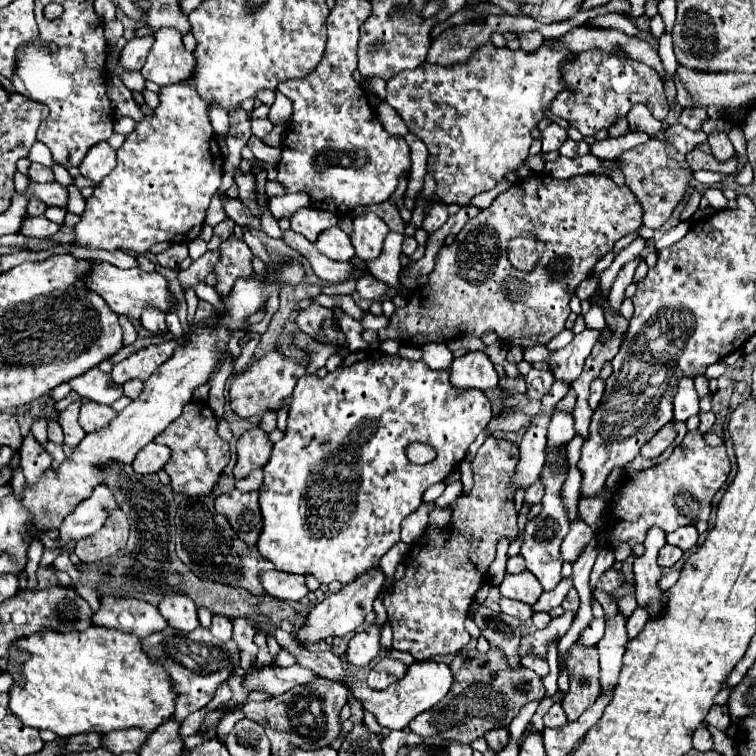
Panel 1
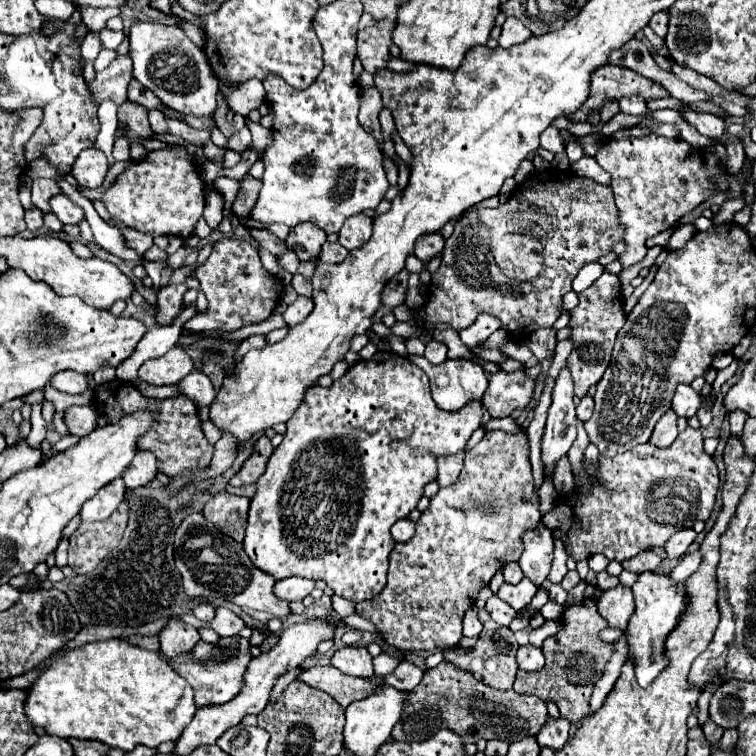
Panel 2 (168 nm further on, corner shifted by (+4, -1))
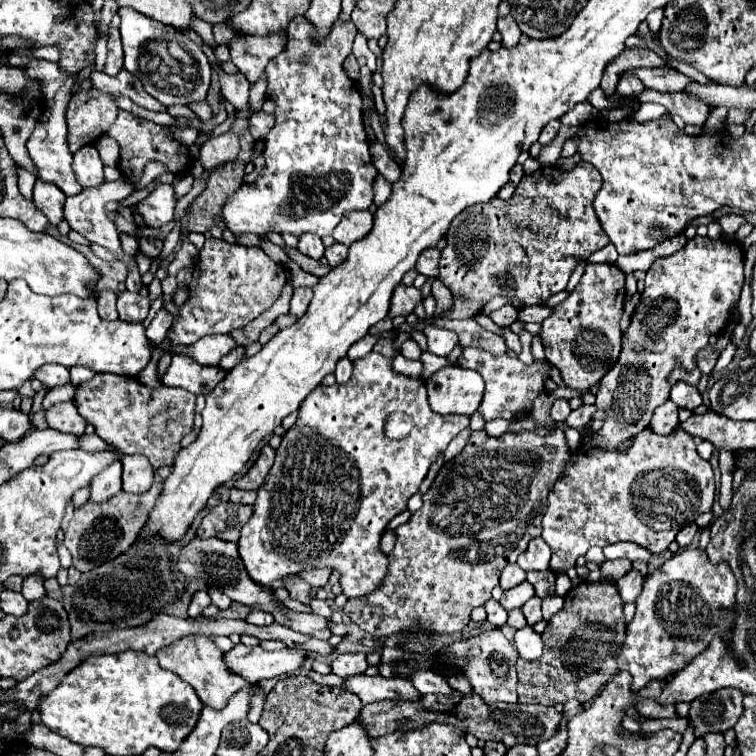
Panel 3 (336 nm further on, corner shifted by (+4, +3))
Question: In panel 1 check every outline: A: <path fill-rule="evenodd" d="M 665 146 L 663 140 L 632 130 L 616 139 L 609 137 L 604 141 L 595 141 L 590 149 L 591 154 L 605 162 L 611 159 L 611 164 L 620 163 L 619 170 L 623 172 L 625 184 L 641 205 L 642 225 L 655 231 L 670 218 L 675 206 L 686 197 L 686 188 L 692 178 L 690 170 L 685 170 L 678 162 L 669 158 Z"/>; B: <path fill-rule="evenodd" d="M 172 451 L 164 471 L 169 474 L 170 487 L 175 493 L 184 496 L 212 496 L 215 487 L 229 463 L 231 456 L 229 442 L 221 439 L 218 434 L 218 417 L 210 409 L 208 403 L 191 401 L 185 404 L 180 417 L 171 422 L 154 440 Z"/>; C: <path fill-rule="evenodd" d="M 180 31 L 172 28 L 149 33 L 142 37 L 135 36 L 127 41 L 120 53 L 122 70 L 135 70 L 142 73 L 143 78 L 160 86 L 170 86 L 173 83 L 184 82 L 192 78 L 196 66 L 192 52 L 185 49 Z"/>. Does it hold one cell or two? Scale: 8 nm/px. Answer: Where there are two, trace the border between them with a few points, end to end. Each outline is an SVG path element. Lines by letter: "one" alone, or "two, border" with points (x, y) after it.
A: two, border (650, 137), (644, 142), (629, 148), (617, 161)
B: one
C: two, border (154, 32), (152, 45), (140, 70)

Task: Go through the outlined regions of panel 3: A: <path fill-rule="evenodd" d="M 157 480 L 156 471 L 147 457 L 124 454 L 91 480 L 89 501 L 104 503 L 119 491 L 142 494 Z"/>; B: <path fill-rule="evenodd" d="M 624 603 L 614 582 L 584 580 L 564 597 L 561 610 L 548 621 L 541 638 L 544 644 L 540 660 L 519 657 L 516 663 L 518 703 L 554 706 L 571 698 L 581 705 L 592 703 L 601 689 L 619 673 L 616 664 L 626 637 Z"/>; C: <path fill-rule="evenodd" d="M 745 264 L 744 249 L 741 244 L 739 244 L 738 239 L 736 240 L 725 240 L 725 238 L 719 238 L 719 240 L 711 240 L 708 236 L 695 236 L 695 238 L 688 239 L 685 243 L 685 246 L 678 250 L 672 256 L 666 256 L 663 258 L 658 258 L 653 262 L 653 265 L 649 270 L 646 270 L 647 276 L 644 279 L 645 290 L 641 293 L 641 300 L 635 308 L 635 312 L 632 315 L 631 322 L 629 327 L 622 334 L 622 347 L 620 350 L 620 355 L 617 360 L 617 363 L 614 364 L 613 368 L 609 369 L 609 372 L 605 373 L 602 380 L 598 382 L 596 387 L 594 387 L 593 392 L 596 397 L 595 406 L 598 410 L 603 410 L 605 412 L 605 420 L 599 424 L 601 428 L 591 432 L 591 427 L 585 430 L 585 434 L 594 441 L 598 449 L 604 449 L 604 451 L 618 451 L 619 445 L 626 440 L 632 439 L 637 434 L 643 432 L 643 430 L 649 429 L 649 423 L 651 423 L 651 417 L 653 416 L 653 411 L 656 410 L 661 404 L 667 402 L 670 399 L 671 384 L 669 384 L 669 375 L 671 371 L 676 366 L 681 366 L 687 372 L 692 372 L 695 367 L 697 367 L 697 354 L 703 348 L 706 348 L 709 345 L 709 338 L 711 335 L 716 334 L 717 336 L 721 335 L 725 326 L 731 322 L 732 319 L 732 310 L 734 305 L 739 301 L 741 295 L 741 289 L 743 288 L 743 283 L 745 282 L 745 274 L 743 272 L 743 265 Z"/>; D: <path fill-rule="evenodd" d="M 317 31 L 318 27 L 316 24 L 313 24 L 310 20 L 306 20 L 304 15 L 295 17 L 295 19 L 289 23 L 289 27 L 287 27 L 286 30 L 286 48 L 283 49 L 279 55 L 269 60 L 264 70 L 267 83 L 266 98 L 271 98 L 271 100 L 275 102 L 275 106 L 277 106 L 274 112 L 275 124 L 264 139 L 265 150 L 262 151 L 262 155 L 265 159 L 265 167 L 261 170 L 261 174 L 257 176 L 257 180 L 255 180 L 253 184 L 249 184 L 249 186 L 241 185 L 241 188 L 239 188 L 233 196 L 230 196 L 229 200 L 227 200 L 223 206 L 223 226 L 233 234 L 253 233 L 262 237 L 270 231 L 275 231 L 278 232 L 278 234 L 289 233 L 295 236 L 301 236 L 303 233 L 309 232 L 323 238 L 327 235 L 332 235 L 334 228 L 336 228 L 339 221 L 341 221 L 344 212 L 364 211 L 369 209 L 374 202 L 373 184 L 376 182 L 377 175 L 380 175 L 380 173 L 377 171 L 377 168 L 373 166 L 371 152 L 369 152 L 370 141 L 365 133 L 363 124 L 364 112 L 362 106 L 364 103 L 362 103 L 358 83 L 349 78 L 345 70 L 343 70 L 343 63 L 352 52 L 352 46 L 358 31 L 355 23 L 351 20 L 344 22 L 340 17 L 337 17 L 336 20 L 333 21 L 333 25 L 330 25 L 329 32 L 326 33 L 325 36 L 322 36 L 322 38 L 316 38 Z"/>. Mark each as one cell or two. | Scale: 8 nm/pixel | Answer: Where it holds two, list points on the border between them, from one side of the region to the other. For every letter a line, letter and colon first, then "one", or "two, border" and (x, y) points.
A: two, border (120, 460), (121, 475), (122, 490)
B: one
C: one
D: one

